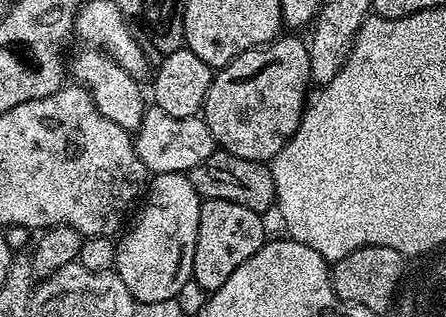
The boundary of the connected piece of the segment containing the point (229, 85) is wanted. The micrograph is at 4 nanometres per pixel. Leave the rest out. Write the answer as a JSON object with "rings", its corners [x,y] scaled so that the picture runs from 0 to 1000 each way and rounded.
{"rings":[[[626,117],[590,148],[567,148],[538,167],[518,199],[487,215],[462,297],[457,372],[466,407],[475,407],[482,454],[529,495],[547,495],[547,508],[603,517],[675,401],[677,366],[691,334],[686,271],[697,271],[697,262],[695,155],[679,126],[675,136],[668,123]]]}

